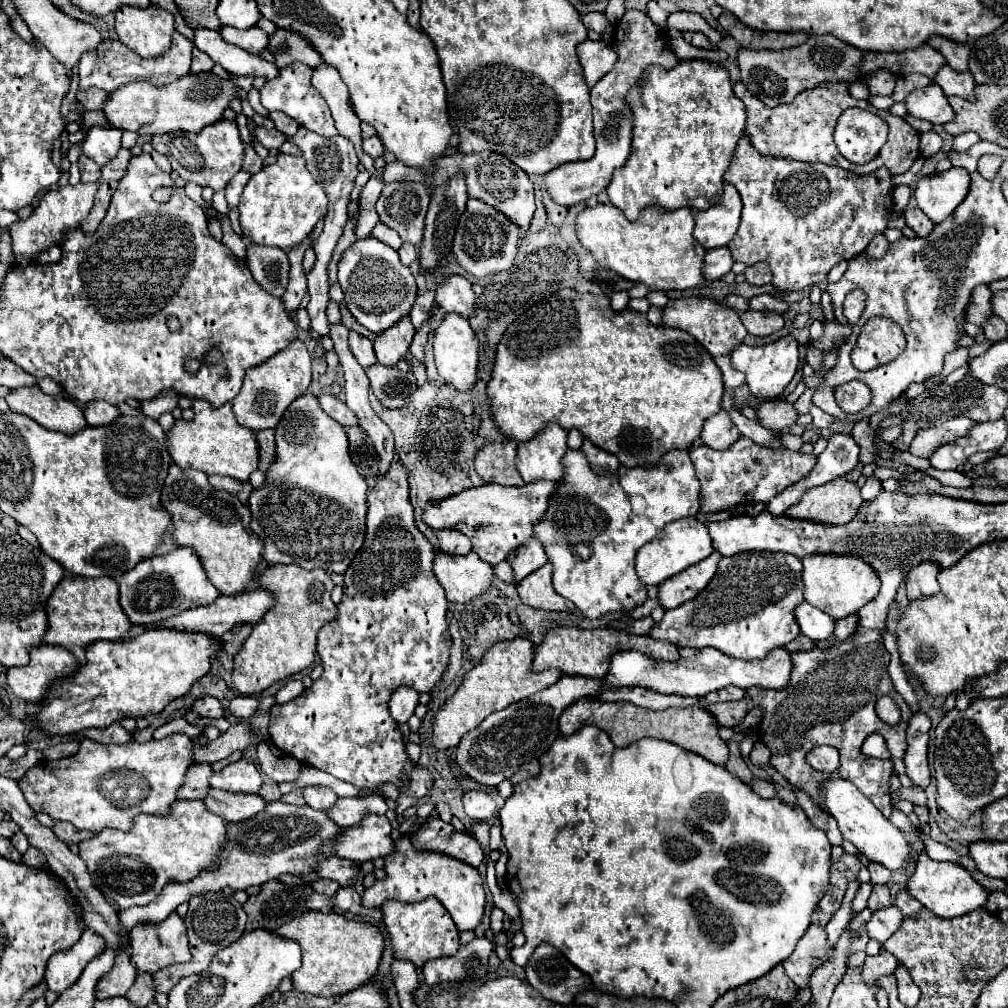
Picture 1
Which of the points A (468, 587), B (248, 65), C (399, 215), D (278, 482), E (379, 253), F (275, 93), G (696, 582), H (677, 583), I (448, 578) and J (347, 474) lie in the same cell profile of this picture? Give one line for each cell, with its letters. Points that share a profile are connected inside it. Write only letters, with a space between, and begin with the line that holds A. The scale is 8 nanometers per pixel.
A I
B
C
D J
E
F
G H

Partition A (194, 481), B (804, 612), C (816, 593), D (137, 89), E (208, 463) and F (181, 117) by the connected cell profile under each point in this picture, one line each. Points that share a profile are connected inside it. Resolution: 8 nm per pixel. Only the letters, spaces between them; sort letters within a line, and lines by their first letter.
A
B
C
D F
E

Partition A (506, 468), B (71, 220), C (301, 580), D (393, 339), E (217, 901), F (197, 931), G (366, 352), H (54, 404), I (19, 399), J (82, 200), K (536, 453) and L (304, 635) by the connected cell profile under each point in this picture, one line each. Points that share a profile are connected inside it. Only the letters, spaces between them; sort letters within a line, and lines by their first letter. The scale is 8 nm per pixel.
A
B J
C L
D
E F
G
H I
K

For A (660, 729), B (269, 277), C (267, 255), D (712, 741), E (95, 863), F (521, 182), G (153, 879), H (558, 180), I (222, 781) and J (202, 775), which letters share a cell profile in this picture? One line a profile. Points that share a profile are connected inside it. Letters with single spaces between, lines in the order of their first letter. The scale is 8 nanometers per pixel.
A D
B C
E G
F
H
I
J

